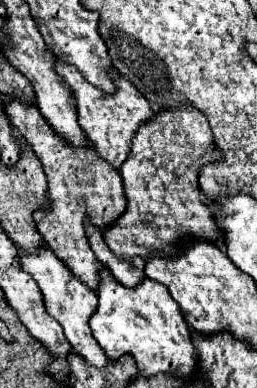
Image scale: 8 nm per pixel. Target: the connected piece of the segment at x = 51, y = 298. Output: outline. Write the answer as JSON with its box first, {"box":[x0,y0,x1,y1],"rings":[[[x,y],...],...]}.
{"box":[17,246,109,368],"rings":[[[41,246],[35,254],[25,254],[19,248],[19,256],[17,256],[21,268],[33,276],[33,280],[39,284],[43,300],[45,300],[45,308],[47,312],[63,326],[65,336],[73,348],[73,352],[77,352],[79,356],[83,356],[91,366],[95,368],[103,368],[109,360],[103,352],[103,348],[99,348],[97,340],[91,334],[89,328],[89,316],[95,312],[97,308],[97,292],[87,288],[87,284],[83,284],[75,274],[71,274],[71,270],[67,268],[67,264],[63,260],[59,260],[55,256],[55,252],[47,246]]]}

